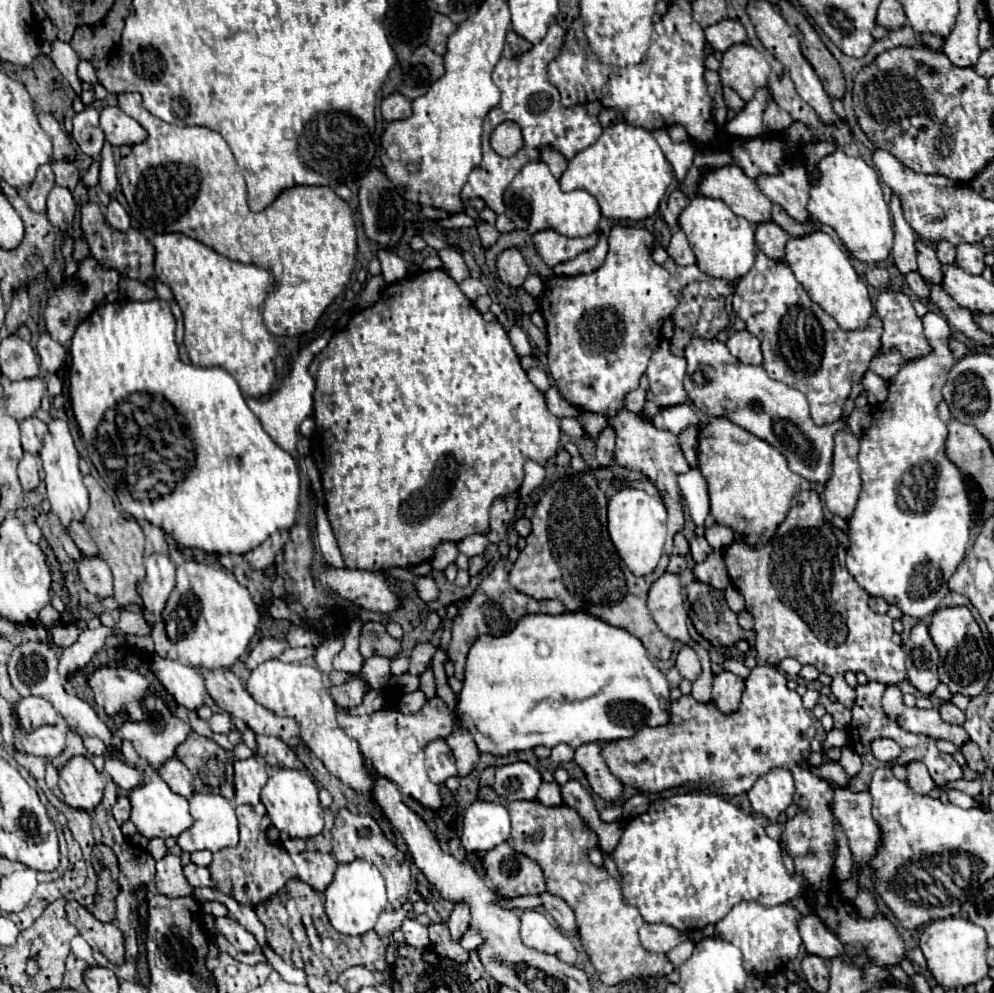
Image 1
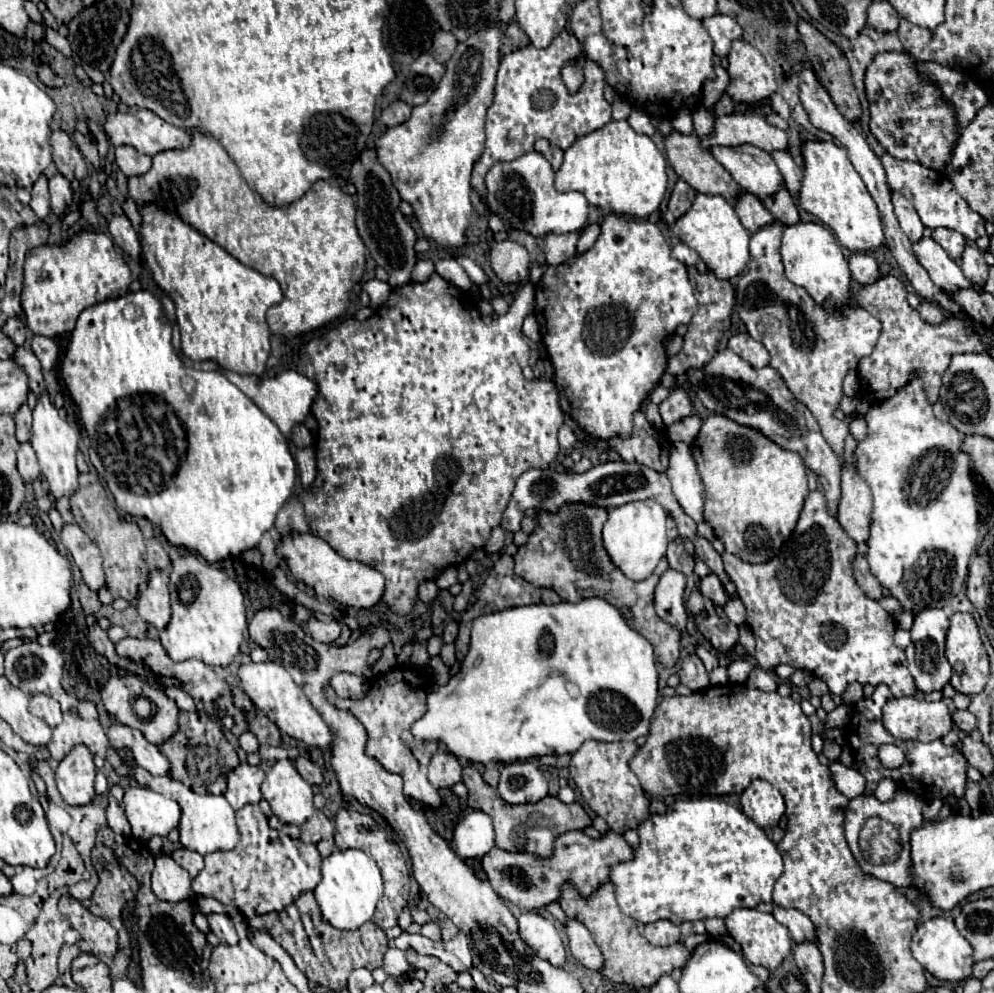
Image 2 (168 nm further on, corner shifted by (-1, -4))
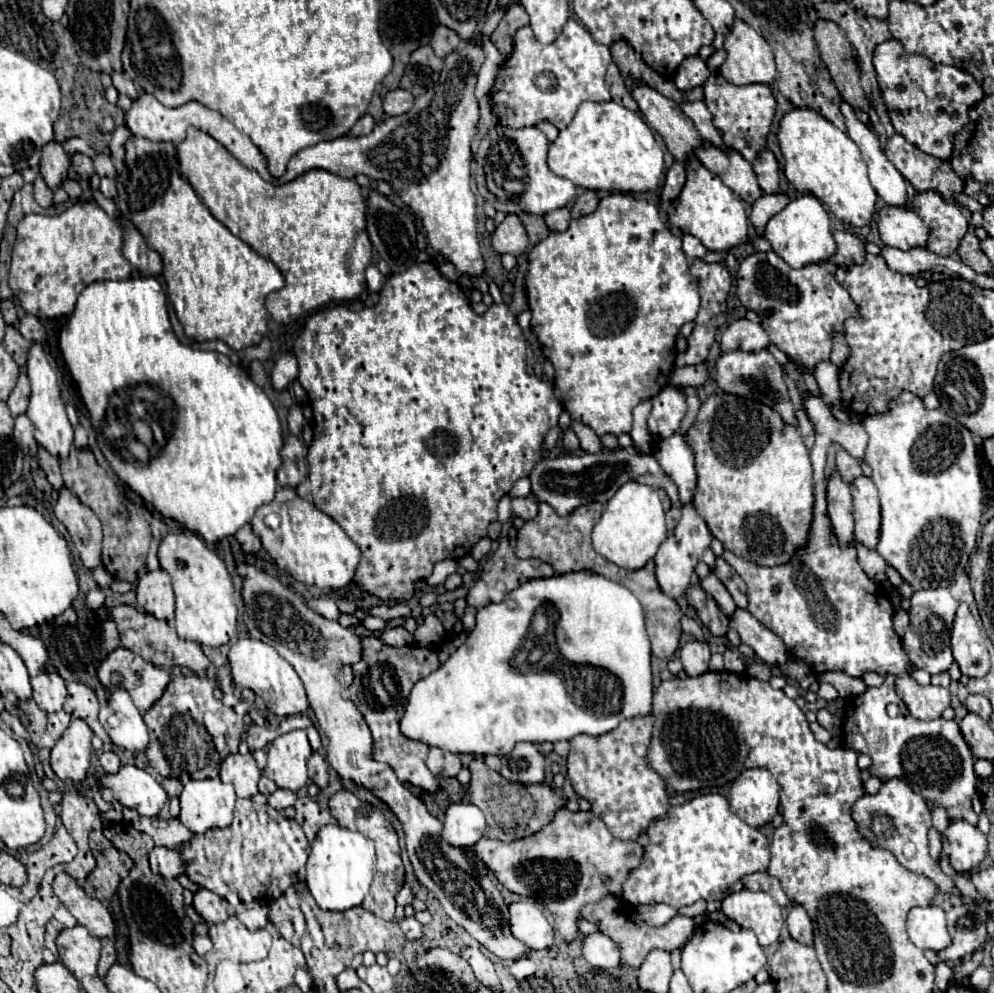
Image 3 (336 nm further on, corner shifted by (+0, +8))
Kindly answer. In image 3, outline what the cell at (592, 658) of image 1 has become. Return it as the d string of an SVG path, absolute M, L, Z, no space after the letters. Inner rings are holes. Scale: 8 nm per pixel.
M578 570L578 572L568 572L568 574L554 574L550 578L534 578L530 582L524 582L522 586L518 586L516 590L512 590L504 602L500 604L490 604L486 608L480 608L476 614L476 626L474 630L468 634L466 642L444 662L440 664L438 670L430 672L426 678L418 680L408 696L408 704L404 710L404 716L400 720L400 732L410 738L410 740L418 740L424 742L428 746L438 746L442 750L454 752L454 754L494 754L494 756L506 756L510 754L510 750L514 748L516 742L534 742L534 744L542 744L542 742L558 742L558 740L572 740L578 734L588 734L588 736L602 736L610 730L614 730L622 720L626 718L634 718L634 716L646 716L652 712L652 670L650 670L650 640L648 634L644 630L644 612L642 606L638 602L638 598L626 590L622 584L612 582L596 572L590 570ZM552 604L556 606L556 610L560 610L560 618L556 622L556 650L558 656L552 662L542 662L542 664L526 664L522 666L522 660L516 662L516 650L520 648L530 622L536 614L538 608Z

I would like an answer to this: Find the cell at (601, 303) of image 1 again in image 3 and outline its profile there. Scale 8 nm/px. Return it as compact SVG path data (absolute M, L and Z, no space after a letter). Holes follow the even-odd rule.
M608 194L598 202L598 208L582 218L574 218L564 232L550 232L548 238L538 242L532 252L528 254L528 272L524 278L526 286L526 296L528 296L528 306L532 312L532 332L538 336L538 342L542 344L542 354L552 362L556 370L554 378L554 396L558 402L564 406L564 410L572 416L572 420L582 422L590 426L598 436L604 434L622 434L632 428L632 408L648 398L654 398L670 380L670 374L674 370L674 358L676 358L676 336L680 328L686 322L692 322L698 314L700 306L700 294L698 294L698 284L688 272L688 256L682 250L682 240L672 236L668 226L662 222L658 208L642 198L634 198L632 194Z

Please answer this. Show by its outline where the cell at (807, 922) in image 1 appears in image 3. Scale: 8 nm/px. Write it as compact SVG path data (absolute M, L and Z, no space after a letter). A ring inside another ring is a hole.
M768 872L746 874L746 878L742 878L740 882L742 882L746 888L750 888L750 890L762 890L762 892L768 892L780 906L788 906L788 904L790 904L790 900L788 900L788 896L784 894L780 882L778 882L774 876L770 876Z

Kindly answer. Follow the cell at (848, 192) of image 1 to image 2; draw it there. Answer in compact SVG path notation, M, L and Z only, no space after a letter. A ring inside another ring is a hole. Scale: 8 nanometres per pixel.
M805 142L803 146L803 182L799 206L829 226L839 242L851 252L873 252L883 246L885 236L877 214L877 204L867 192L857 170L847 158L847 150L835 142Z

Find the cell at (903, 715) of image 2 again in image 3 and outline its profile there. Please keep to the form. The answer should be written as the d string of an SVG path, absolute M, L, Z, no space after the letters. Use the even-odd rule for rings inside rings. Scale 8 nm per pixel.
M910 676L896 678L896 694L904 700L910 714L922 720L940 718L946 706L950 706L950 692L940 686L920 686Z

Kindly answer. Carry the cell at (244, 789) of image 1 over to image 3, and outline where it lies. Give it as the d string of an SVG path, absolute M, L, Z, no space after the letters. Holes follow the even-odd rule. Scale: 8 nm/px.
M230 754L220 766L220 780L234 784L238 798L250 798L258 794L260 774L262 772L258 770L252 754Z

